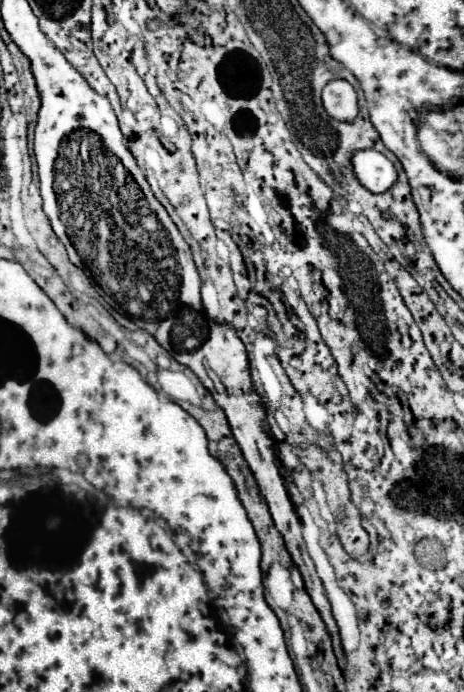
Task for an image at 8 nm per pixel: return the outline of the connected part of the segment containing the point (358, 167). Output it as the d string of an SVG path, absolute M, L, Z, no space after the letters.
M377 150L357 152L353 156L353 168L355 168L359 182L375 194L389 190L397 180L395 166Z

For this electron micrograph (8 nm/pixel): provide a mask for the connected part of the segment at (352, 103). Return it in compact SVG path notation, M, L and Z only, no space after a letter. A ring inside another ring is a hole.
M333 80L323 88L323 106L333 118L355 118L357 94L347 80Z

